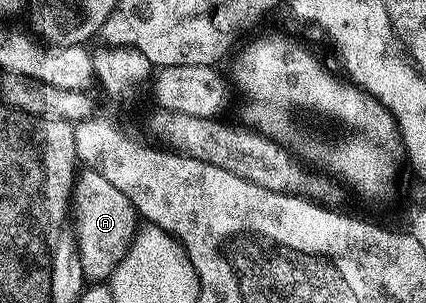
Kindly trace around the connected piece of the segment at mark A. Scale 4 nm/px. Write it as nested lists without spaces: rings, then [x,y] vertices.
[[[84,169],[77,178],[77,189],[73,194],[74,201],[79,201],[77,218],[79,224],[74,227],[79,239],[79,255],[84,279],[91,282],[102,282],[110,279],[112,272],[127,257],[141,222],[137,217],[134,204],[118,188],[113,188],[109,180],[97,170]]]

